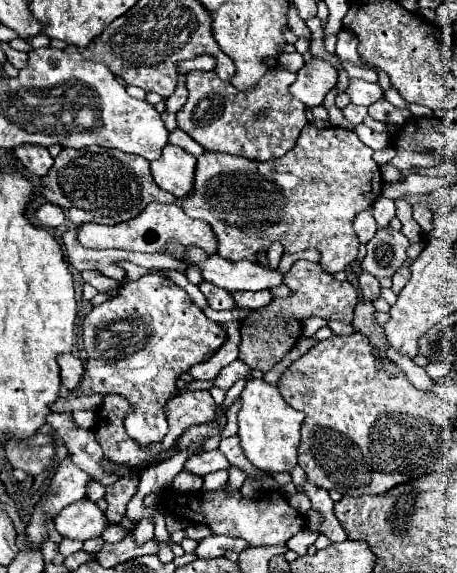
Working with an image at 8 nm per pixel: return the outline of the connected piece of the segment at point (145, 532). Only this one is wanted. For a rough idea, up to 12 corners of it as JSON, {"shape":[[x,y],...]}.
{"shape":[[141,519],[133,531],[135,543],[153,539],[153,521]]}

